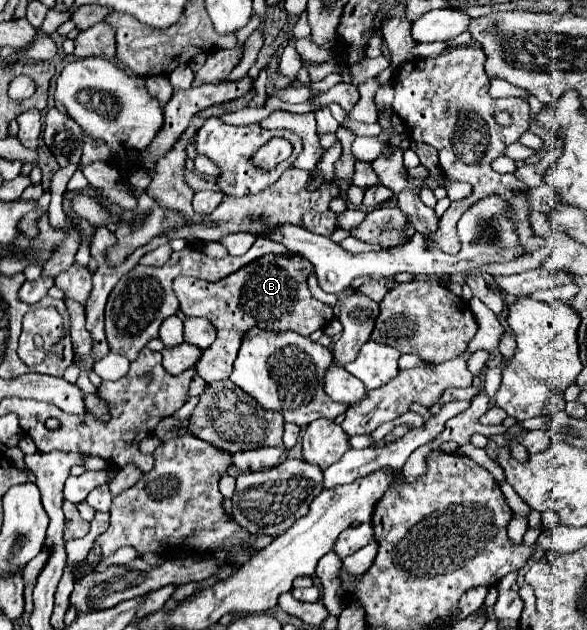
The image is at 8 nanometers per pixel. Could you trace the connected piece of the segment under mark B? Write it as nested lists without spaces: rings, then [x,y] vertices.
[[[265,254],[219,282],[205,282],[185,276],[175,278],[173,290],[181,302],[181,310],[185,312],[185,316],[203,316],[217,328],[217,340],[207,350],[203,350],[203,356],[195,366],[199,370],[199,376],[207,384],[227,380],[243,342],[243,334],[249,328],[257,326],[275,332],[291,330],[301,336],[309,336],[311,332],[323,330],[327,324],[331,324],[331,306],[315,300],[309,292],[307,278],[311,272],[311,262],[299,254]]]

